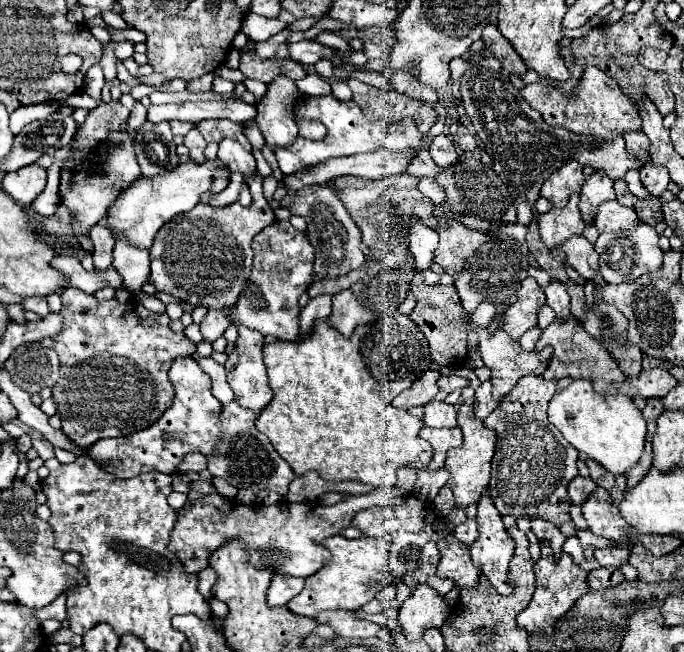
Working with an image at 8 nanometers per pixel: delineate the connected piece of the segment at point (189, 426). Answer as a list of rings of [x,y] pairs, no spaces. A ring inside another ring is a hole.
[[[177,358],[169,370],[169,378],[175,386],[175,400],[163,416],[145,430],[133,432],[123,438],[107,438],[95,442],[89,452],[91,458],[105,466],[113,466],[111,472],[117,478],[133,478],[143,472],[163,472],[175,474],[179,472],[179,464],[191,452],[201,452],[205,456],[213,454],[219,442],[219,416],[223,404],[211,394],[211,378],[201,370],[201,366],[193,358]]]

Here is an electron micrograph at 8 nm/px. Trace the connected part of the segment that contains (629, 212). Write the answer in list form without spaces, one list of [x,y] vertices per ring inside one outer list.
[[[607,200],[597,208],[593,224],[599,232],[615,232],[633,228],[637,224],[637,214],[633,208],[621,206],[617,200]]]

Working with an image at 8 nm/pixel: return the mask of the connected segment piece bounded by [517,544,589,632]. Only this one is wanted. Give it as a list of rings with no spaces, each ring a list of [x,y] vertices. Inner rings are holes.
[[[541,544],[541,560],[535,564],[535,576],[537,576],[537,588],[535,594],[529,602],[529,606],[517,616],[519,626],[523,626],[527,632],[537,632],[537,630],[545,630],[549,632],[553,628],[553,624],[557,622],[557,618],[561,618],[579,596],[583,596],[589,588],[587,588],[587,570],[581,570],[573,556],[569,554],[561,554],[559,560],[555,560],[555,556],[551,556],[551,548],[547,548],[547,544]]]

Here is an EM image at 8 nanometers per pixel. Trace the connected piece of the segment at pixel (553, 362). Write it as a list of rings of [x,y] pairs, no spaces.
[[[569,316],[567,320],[553,320],[547,328],[541,330],[541,336],[535,344],[535,350],[539,352],[541,348],[545,346],[551,346],[553,348],[553,356],[543,372],[543,376],[547,380],[555,378],[563,378],[563,376],[571,376],[571,378],[591,378],[595,382],[595,390],[597,392],[607,392],[609,384],[611,382],[623,382],[625,376],[623,372],[619,372],[617,364],[615,364],[615,358],[607,352],[607,348],[603,346],[601,340],[593,340],[591,334],[585,332],[583,324],[575,318],[575,316]]]

